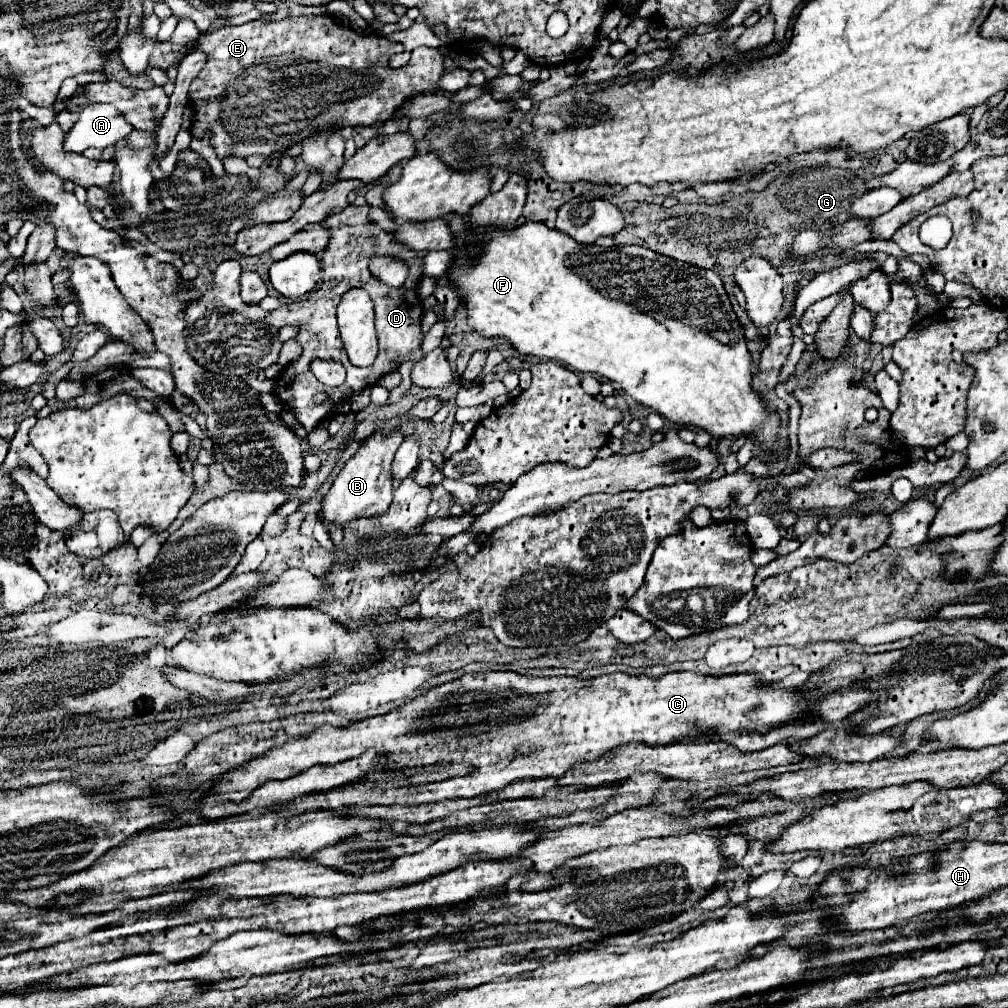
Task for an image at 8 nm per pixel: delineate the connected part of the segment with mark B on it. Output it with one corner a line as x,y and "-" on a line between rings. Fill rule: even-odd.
400,430
386,434
374,432
360,448
358,452
342,466
340,474
336,476
332,488
328,490
324,502
322,502
322,524
324,528
330,528
332,524
342,526
356,518
372,518
380,516
388,510
392,502
392,460
398,450
398,446
404,442
404,434

